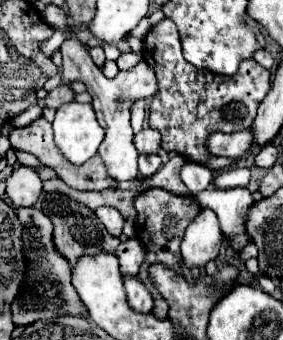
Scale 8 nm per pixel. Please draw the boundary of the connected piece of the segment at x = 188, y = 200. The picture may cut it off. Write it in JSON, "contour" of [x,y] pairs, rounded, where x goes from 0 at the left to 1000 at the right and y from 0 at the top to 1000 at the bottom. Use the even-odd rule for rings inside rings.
{"contour":[[[534,553],[519,565],[505,565],[484,588],[477,588],[477,612],[484,612],[484,653],[477,653],[477,671],[484,671],[484,700],[505,712],[512,724],[512,771],[498,776],[484,818],[505,829],[527,859],[534,859],[544,897],[541,918],[562,938],[590,932],[594,894],[590,885],[555,859],[555,847],[541,841],[523,815],[527,776],[541,771],[569,771],[569,776],[590,776],[604,788],[618,788],[633,806],[640,806],[640,788],[633,788],[633,718],[647,706],[647,688],[654,688],[654,671],[668,665],[668,653],[696,635],[703,624],[703,600],[675,582],[675,576],[618,576],[590,559],[569,559],[569,553]]]}

